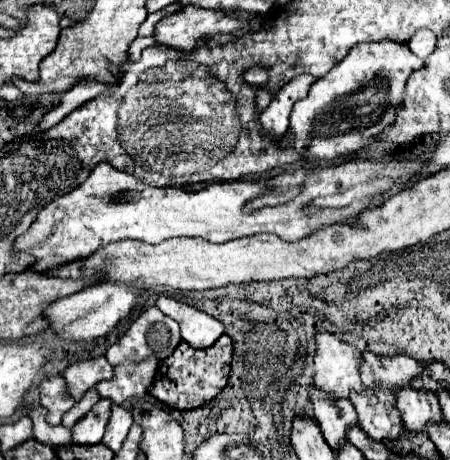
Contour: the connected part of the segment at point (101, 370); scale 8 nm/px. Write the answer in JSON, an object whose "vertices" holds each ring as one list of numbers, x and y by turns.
{"vertices":[[103,356,75,362,75,364,67,366,67,370,63,374,65,384,67,384,67,392,73,396,75,402,79,402,83,398,83,394,89,388,93,388,97,382,109,380,111,376,113,376,113,368]]}

